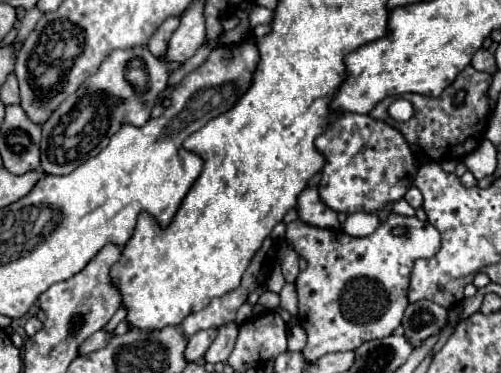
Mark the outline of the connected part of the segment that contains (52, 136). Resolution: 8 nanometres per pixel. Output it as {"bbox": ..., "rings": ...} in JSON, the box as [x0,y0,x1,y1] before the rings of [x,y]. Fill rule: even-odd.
{"bbox":[41,48,181,174],"rings":[[[147,48],[115,50],[101,64],[101,70],[93,74],[93,78],[87,78],[75,94],[65,98],[65,102],[51,114],[49,122],[45,122],[41,140],[41,166],[45,174],[73,172],[77,166],[97,156],[123,124],[143,126],[149,120],[151,110],[157,106],[159,96],[167,88],[169,74],[181,65],[175,62],[161,62]],[[133,60],[141,60],[145,86],[135,86],[127,80],[127,70],[129,64],[133,64]]]}

